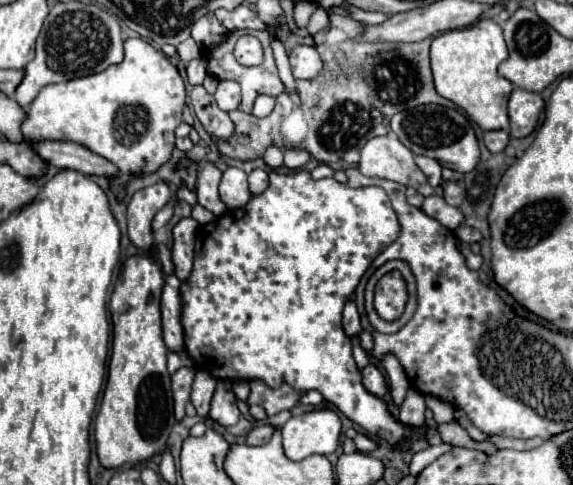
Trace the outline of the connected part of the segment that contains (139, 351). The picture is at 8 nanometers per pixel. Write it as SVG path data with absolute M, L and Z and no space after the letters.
M131 256L115 282L109 310L113 320L113 354L109 360L109 376L103 392L103 406L95 418L95 444L97 458L103 468L121 468L123 464L141 464L153 458L159 450L165 448L167 438L175 426L173 416L173 394L171 394L171 376L167 372L167 348L163 348L161 336L161 312L159 298L165 278L159 262L149 256Z

